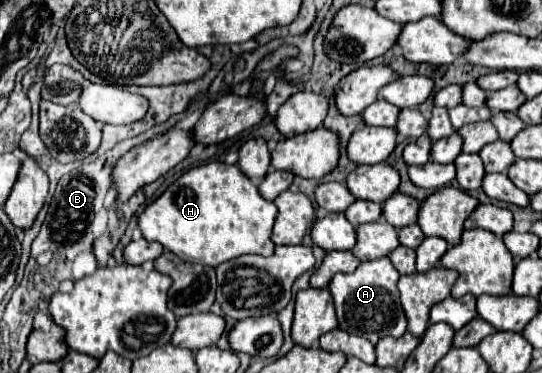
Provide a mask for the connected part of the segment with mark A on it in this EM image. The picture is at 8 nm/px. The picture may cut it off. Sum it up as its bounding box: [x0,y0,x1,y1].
[328,258,406,344]

